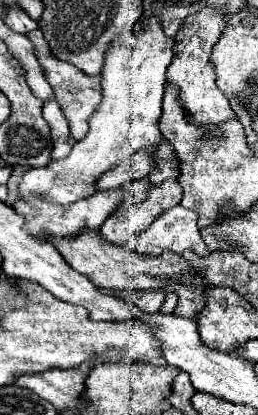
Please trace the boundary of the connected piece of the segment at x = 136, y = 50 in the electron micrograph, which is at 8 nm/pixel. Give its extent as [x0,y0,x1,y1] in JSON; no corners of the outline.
[19,17,173,205]

